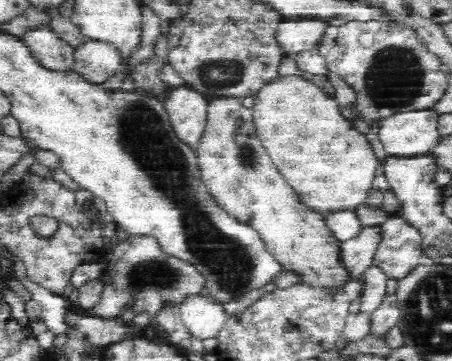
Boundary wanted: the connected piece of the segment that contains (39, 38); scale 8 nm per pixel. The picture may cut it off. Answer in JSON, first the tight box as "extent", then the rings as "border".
{"extent":[21,25,75,70],"border":[[[46,25],[32,27],[32,29],[28,29],[28,31],[22,35],[21,40],[31,49],[32,56],[34,56],[40,64],[46,66],[46,68],[55,70],[72,70],[75,47],[72,47],[66,40],[61,39],[51,27],[46,27]]]}

